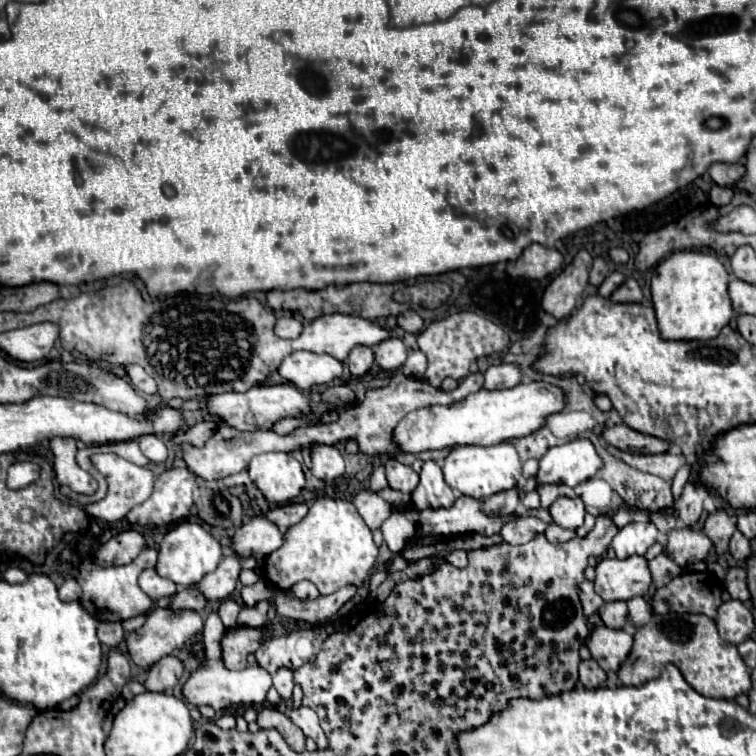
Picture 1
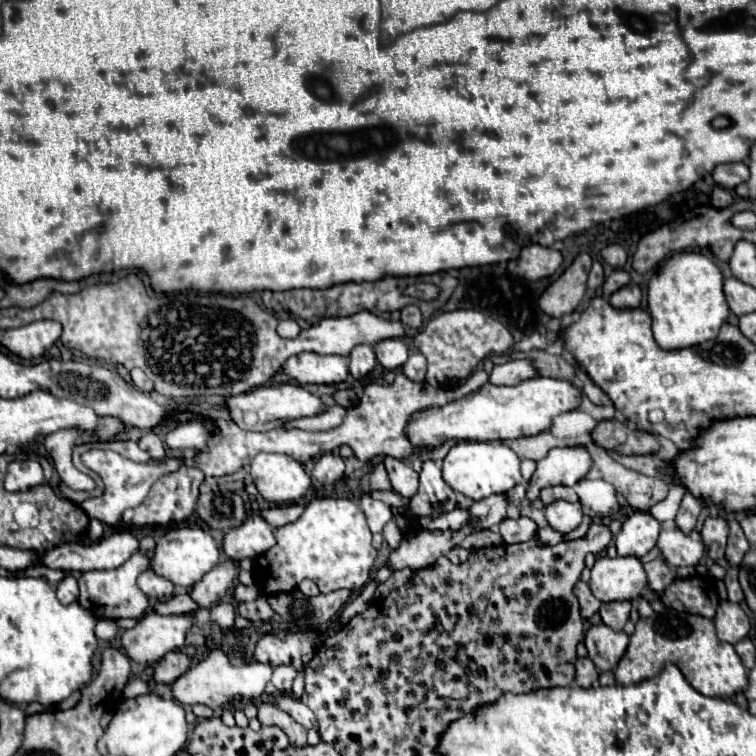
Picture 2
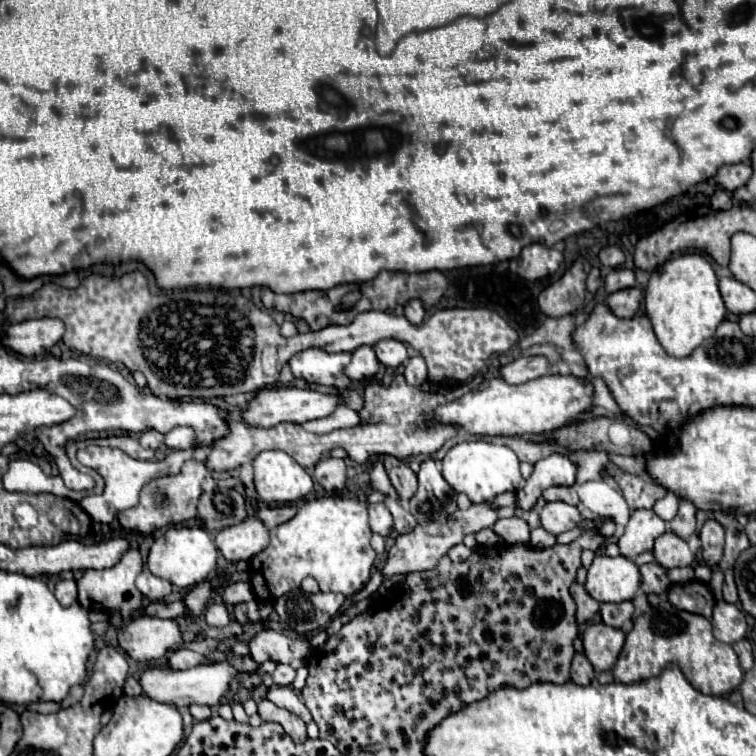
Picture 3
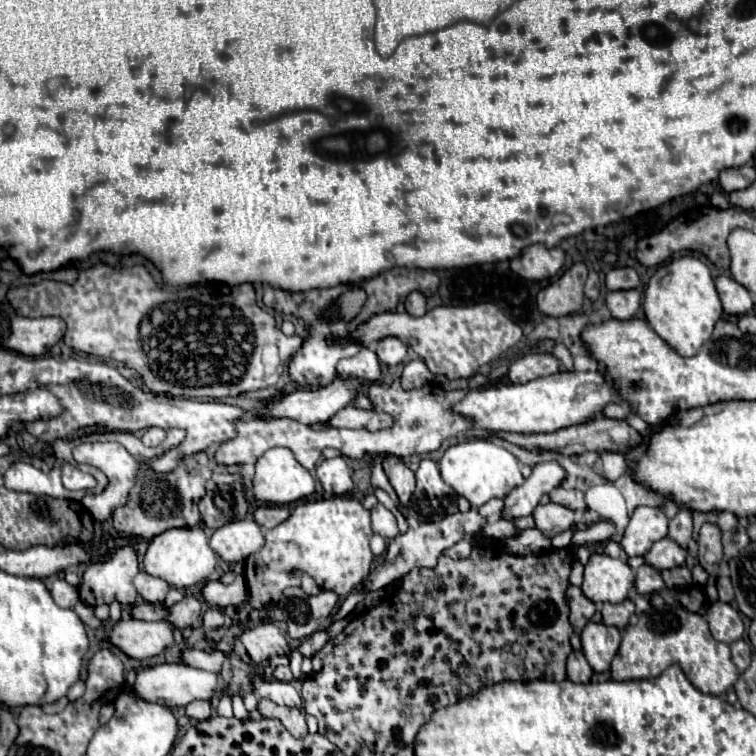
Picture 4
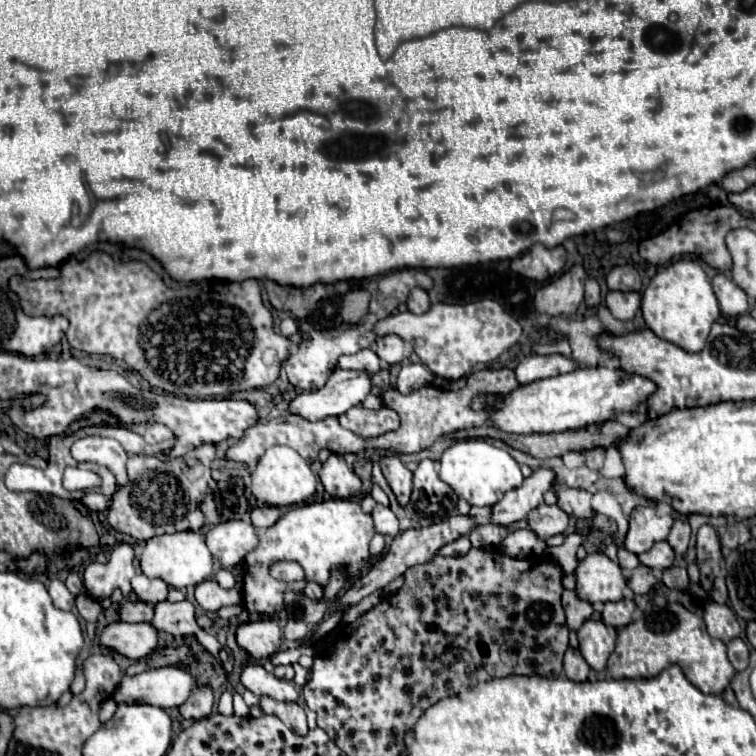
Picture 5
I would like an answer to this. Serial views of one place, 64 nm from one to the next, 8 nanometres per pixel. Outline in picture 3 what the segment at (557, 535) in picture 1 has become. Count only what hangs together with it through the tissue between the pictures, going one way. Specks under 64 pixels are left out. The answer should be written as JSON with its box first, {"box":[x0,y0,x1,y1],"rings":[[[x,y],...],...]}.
{"box":[530,528,556,548],"rings":[[[534,528],[532,536],[530,536],[530,544],[532,544],[532,548],[548,548],[548,546],[556,544],[556,536],[546,532],[544,528]]]}

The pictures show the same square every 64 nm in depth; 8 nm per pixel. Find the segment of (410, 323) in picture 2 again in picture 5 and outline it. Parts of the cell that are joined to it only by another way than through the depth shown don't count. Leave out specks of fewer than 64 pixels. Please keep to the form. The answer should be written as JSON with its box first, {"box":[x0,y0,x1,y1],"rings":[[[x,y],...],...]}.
{"box":[406,288,430,314],"rings":[[[414,288],[408,296],[408,302],[406,302],[408,310],[412,314],[424,314],[428,308],[430,308],[430,300],[428,300],[428,292],[422,290],[422,288]]]}

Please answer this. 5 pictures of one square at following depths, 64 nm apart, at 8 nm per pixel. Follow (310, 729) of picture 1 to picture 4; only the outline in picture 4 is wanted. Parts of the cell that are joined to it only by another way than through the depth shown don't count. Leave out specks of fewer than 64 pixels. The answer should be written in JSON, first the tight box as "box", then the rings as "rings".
{"box":[252,676,304,712],"rings":[[[252,676],[252,680],[254,680],[254,694],[258,698],[268,698],[268,700],[272,700],[276,704],[286,704],[290,708],[298,708],[300,712],[304,712],[300,692],[294,688],[296,684],[292,684],[292,682],[278,682],[278,680],[266,682],[260,676]]]}

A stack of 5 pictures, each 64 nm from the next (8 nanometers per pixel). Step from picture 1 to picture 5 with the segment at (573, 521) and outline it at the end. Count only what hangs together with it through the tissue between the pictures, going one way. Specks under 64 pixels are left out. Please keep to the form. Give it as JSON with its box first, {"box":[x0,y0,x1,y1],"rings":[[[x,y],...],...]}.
{"box":[528,504,570,540],"rings":[[[540,504],[536,506],[530,514],[528,514],[528,524],[530,524],[530,530],[534,530],[540,540],[548,540],[550,536],[556,536],[556,534],[562,534],[568,524],[570,524],[570,516],[556,504]]]}

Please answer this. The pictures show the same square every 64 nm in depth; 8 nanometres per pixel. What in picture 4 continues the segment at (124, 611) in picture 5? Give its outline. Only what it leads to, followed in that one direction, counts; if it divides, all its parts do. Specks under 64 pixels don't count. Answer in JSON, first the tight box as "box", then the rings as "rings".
{"box":[132,602,166,620],"rings":[[[150,602],[136,604],[136,608],[132,608],[132,618],[138,618],[138,620],[164,620],[166,618],[166,606],[164,604],[150,604]]]}

